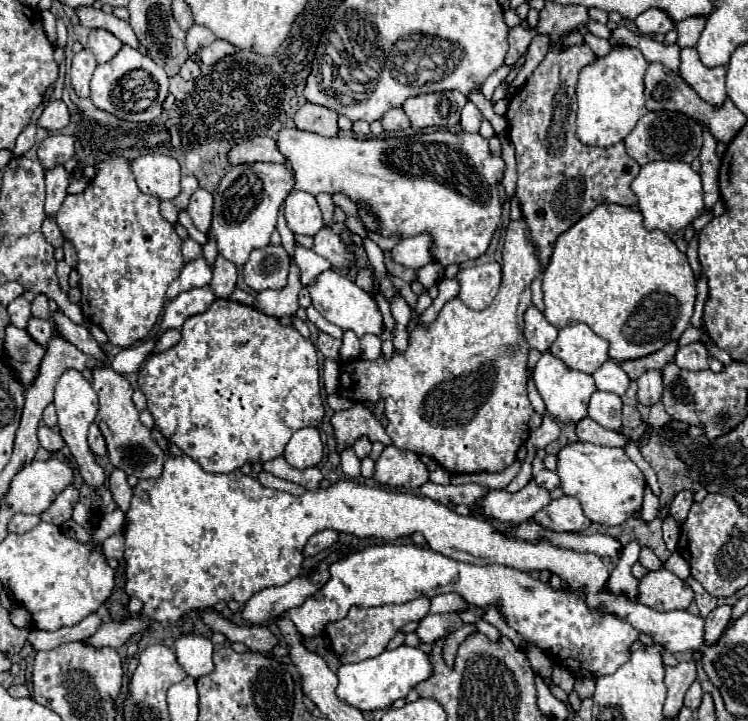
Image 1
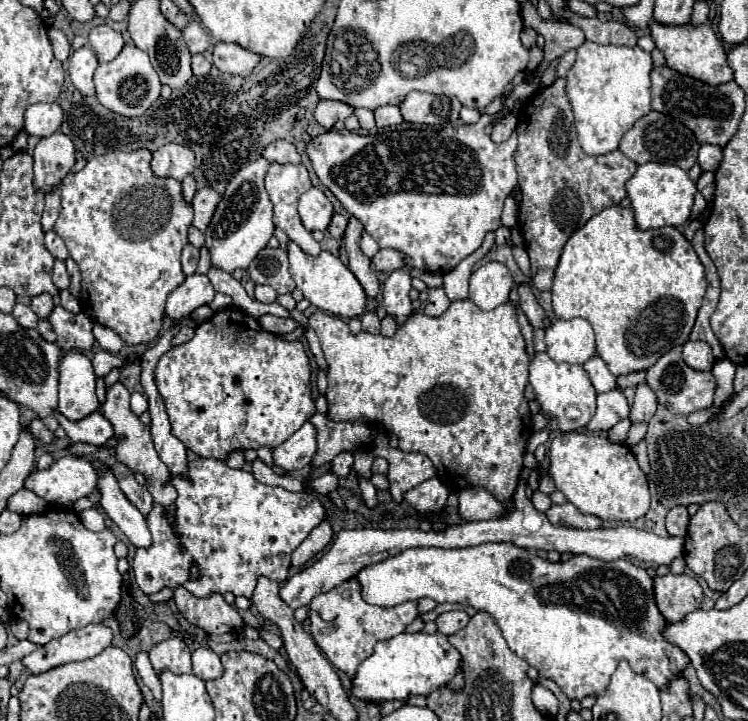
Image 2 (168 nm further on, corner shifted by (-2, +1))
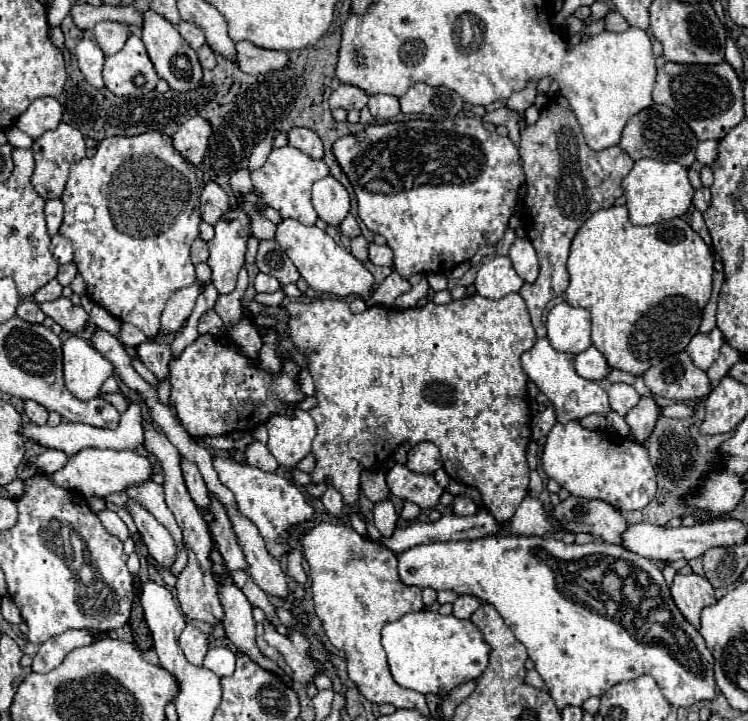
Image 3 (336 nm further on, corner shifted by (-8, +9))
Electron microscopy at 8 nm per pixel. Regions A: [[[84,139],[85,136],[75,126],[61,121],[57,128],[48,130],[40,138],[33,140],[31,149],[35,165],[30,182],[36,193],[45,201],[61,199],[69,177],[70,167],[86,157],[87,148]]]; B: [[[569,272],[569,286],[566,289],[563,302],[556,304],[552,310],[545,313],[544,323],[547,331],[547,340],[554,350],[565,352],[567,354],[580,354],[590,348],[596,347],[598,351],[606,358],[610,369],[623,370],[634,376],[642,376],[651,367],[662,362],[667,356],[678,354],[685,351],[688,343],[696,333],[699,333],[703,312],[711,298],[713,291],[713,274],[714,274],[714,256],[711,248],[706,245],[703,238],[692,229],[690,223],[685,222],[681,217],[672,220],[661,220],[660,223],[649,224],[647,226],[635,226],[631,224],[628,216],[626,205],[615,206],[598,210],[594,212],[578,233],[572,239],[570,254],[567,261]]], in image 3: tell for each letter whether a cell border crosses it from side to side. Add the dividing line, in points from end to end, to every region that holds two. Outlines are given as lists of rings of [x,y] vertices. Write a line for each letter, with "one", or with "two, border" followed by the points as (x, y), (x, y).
A: one
B: two, border (564, 301), (571, 305), (584, 307), (589, 312), (592, 345)

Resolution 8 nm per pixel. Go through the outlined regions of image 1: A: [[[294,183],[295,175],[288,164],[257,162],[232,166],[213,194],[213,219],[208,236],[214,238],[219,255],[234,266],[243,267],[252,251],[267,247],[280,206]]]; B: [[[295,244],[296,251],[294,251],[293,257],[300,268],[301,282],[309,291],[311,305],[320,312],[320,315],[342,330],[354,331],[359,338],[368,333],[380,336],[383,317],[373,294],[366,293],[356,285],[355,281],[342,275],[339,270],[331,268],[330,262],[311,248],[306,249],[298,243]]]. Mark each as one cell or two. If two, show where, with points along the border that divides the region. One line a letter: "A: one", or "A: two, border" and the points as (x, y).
A: one
B: two, border (330, 268), (328, 267), (323, 270), (306, 286)

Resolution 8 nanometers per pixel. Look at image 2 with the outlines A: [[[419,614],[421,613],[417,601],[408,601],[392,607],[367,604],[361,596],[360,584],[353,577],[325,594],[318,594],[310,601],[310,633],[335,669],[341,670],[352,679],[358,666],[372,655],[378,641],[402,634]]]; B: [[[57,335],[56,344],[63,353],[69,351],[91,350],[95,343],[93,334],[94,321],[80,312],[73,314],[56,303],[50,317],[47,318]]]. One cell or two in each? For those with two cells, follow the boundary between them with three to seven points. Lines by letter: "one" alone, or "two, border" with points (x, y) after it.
A: one
B: one

